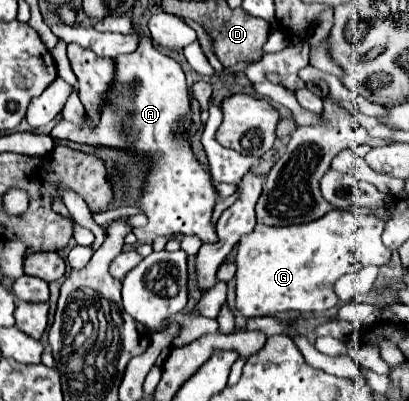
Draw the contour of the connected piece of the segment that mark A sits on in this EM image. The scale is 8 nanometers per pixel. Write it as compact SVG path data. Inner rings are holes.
M142 37L142 45L126 57L116 57L114 65L114 83L110 91L106 91L106 99L102 99L106 103L102 103L98 125L92 123L88 115L80 125L62 119L50 135L78 145L114 147L148 157L146 185L136 201L138 209L148 217L148 223L134 229L138 241L152 241L156 237L174 239L174 235L180 233L196 235L202 243L216 243L218 235L212 225L212 211L218 193L210 173L198 163L188 133L180 129L180 123L184 117L190 117L192 111L190 89L186 87L180 63L156 49L150 37Z

